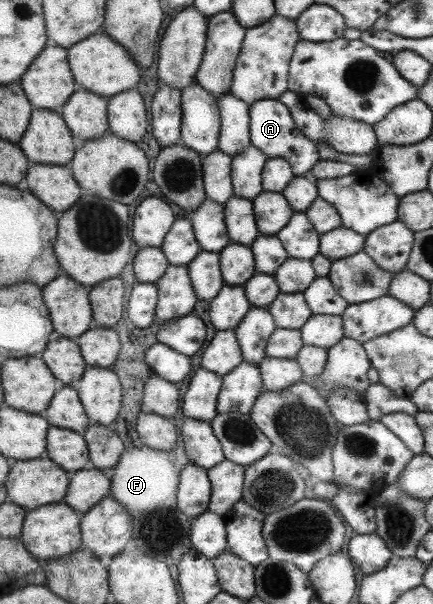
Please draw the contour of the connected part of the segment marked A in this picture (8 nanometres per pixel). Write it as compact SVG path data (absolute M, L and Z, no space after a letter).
M277 99L256 100L248 108L250 145L268 158L281 158L291 167L293 176L304 176L319 160L317 147L303 136L293 122L287 107Z

